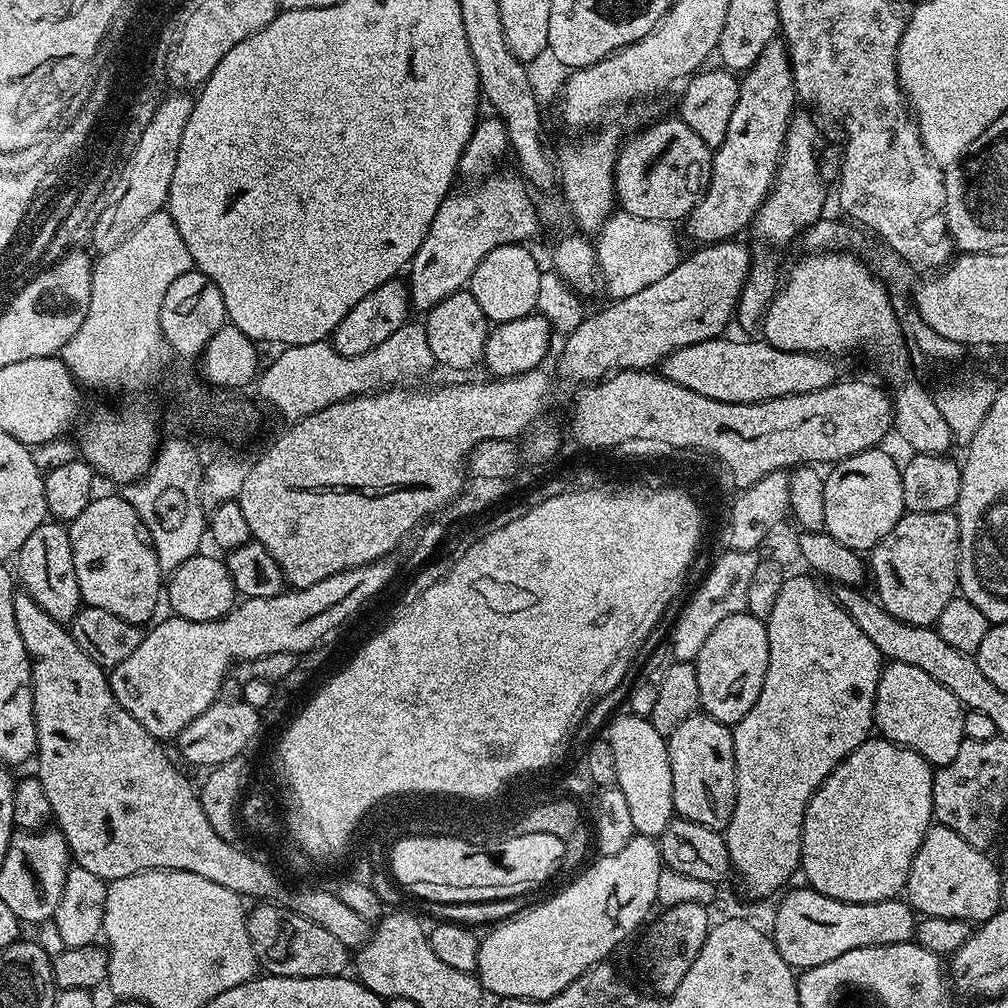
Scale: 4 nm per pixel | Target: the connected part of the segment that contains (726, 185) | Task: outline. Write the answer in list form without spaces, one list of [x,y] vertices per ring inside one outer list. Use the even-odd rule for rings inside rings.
[[[780,38],[766,42],[762,54],[758,54],[758,62],[754,62],[754,66],[750,66],[740,80],[738,103],[734,105],[734,114],[730,114],[730,127],[726,130],[726,138],[722,138],[722,146],[712,153],[710,186],[696,203],[696,208],[686,217],[689,234],[700,240],[696,242],[705,245],[731,240],[739,237],[739,232],[743,228],[745,231],[751,225],[769,190],[776,183],[776,171],[780,168],[780,156],[784,152],[784,139],[788,136],[788,124],[797,104],[788,46]]]

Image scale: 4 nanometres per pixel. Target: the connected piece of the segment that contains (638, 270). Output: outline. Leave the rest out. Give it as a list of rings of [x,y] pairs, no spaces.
[[[623,210],[613,211],[608,217],[606,223],[600,228],[596,238],[596,264],[602,284],[605,284],[607,292],[611,299],[620,299],[630,297],[639,290],[644,290],[653,282],[658,282],[666,274],[670,274],[682,259],[682,251],[673,230],[675,228],[671,223],[662,220],[652,220],[636,218],[634,215],[626,214]]]

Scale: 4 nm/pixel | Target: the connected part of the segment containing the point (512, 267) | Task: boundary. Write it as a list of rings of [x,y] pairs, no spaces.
[[[503,244],[490,250],[490,254],[478,262],[466,285],[467,291],[474,294],[478,306],[482,306],[482,314],[486,314],[493,325],[505,324],[536,312],[538,278],[542,265],[526,249],[524,244]]]

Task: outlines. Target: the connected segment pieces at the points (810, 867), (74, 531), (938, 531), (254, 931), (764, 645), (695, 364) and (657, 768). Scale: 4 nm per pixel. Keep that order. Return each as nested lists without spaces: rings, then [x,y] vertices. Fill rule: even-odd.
[[[869,738],[862,741],[862,743],[820,783],[818,790],[812,795],[810,802],[806,806],[806,814],[802,822],[800,868],[802,869],[802,876],[804,872],[805,878],[808,879],[805,880],[807,887],[814,889],[816,892],[821,892],[824,896],[841,900],[847,904],[877,904],[883,900],[891,900],[899,897],[901,893],[905,891],[908,883],[908,875],[910,874],[910,866],[922,846],[924,835],[928,832],[934,820],[932,814],[933,771],[933,765],[923,760],[918,753],[909,748],[902,747],[901,744],[895,744],[893,740]]]
[[[120,494],[97,495],[86,506],[86,510],[82,510],[82,514],[78,514],[78,518],[67,525],[67,529],[81,601],[89,608],[110,610],[110,614],[118,614],[118,618],[131,624],[147,625],[153,619],[151,616],[155,614],[156,607],[162,604],[162,573],[150,534],[142,518],[138,518],[134,506],[130,506],[130,502],[126,502]]]
[[[955,511],[947,512],[910,512],[878,542],[870,552],[870,584],[876,587],[875,599],[881,608],[907,624],[935,625],[942,614],[946,602],[950,602],[958,592],[960,578],[960,523]]]
[[[260,902],[256,909],[247,913],[248,933],[254,946],[256,963],[265,973],[274,976],[293,976],[294,978],[314,978],[315,976],[342,976],[350,968],[350,950],[330,934],[330,930],[322,930],[310,918],[302,918],[276,902]]]
[[[747,610],[738,614],[730,614],[730,618],[722,618],[718,626],[710,633],[710,638],[702,642],[702,650],[698,650],[694,661],[698,674],[698,694],[703,715],[714,718],[718,722],[734,726],[758,702],[758,694],[762,690],[762,682],[768,669],[768,626],[765,621],[754,618]]]
[[[717,338],[698,342],[694,346],[682,346],[674,350],[662,361],[662,374],[668,380],[678,382],[678,386],[686,386],[686,390],[694,390],[698,394],[706,394],[706,398],[714,398],[718,402],[731,404],[759,404],[761,400],[773,400],[779,396],[797,396],[810,390],[822,390],[836,383],[835,359],[818,352],[787,352],[775,349],[763,339],[744,338],[748,340],[724,340]]]
[[[623,715],[614,717],[606,732],[610,751],[614,754],[615,787],[626,794],[636,835],[658,838],[674,818],[668,741],[665,736],[658,734],[658,730],[654,730],[651,719]]]

